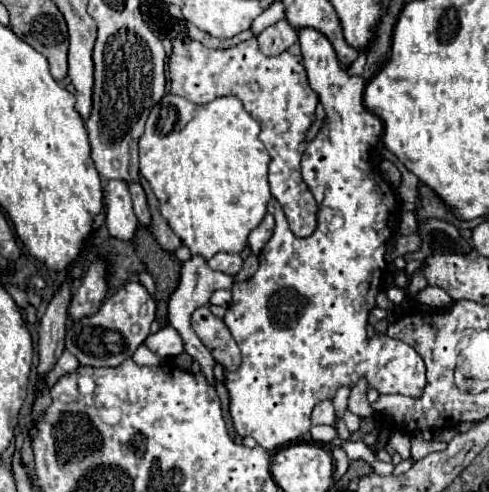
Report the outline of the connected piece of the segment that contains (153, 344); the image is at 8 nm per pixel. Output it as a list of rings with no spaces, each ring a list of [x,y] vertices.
[[[164,326],[156,334],[150,334],[144,344],[158,356],[178,356],[184,352],[184,342],[172,326]]]

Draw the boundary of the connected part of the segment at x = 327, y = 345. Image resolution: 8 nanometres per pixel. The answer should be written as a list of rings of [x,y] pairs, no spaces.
[[[300,28],[298,40],[310,86],[326,110],[326,120],[318,136],[308,142],[302,156],[302,180],[314,194],[320,210],[318,228],[310,238],[296,238],[276,198],[272,198],[268,202],[268,212],[276,220],[274,234],[260,254],[260,268],[256,274],[232,286],[232,304],[224,316],[224,324],[242,352],[240,368],[236,372],[224,372],[230,394],[230,416],[240,436],[252,436],[268,452],[304,436],[310,430],[314,406],[332,400],[340,386],[352,388],[360,378],[366,378],[368,386],[378,390],[378,394],[420,396],[426,384],[426,368],[414,348],[386,333],[375,334],[370,339],[366,336],[368,314],[376,306],[374,298],[382,284],[382,274],[386,272],[386,240],[394,234],[396,222],[396,200],[384,194],[382,184],[386,182],[380,170],[368,160],[370,146],[380,140],[382,120],[364,106],[364,80],[346,74],[330,40],[322,32]]]

